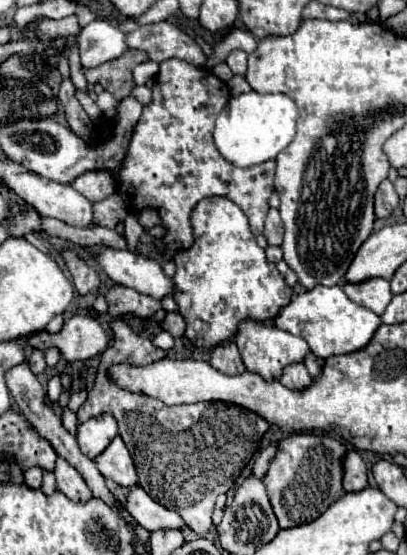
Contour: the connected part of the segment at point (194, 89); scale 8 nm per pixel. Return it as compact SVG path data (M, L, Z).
M179 58L159 64L153 100L143 108L143 114L133 128L117 192L125 198L131 212L139 212L143 208L159 212L163 222L161 226L165 228L163 244L179 242L187 250L193 244L193 208L203 198L211 196L223 196L241 206L251 232L255 236L263 232L263 222L269 210L267 200L275 190L275 160L267 160L251 168L239 168L221 156L213 142L213 126L229 98L231 94L227 84L205 68L197 68Z

